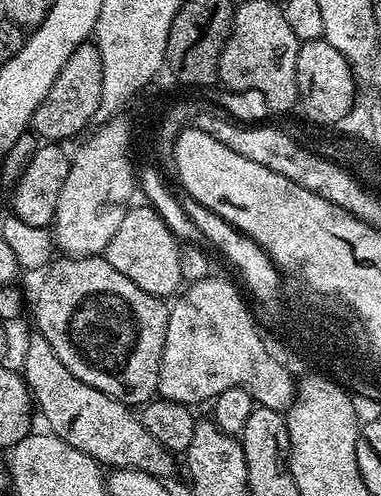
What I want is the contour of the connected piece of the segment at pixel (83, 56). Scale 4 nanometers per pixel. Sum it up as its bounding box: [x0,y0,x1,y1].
[31,40,103,144]

